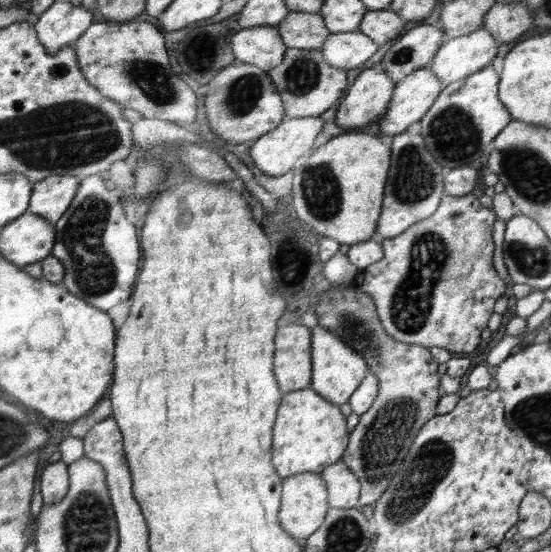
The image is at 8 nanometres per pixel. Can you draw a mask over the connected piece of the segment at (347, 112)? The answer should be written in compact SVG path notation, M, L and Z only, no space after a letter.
M374 67L363 70L340 103L336 126L363 127L380 121L387 113L394 87L395 82L384 70Z

